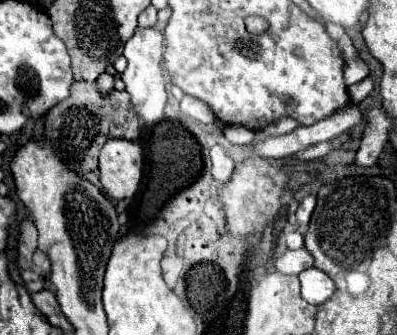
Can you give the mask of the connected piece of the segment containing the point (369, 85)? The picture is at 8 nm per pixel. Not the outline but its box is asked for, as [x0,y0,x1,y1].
[347,77,373,103]

